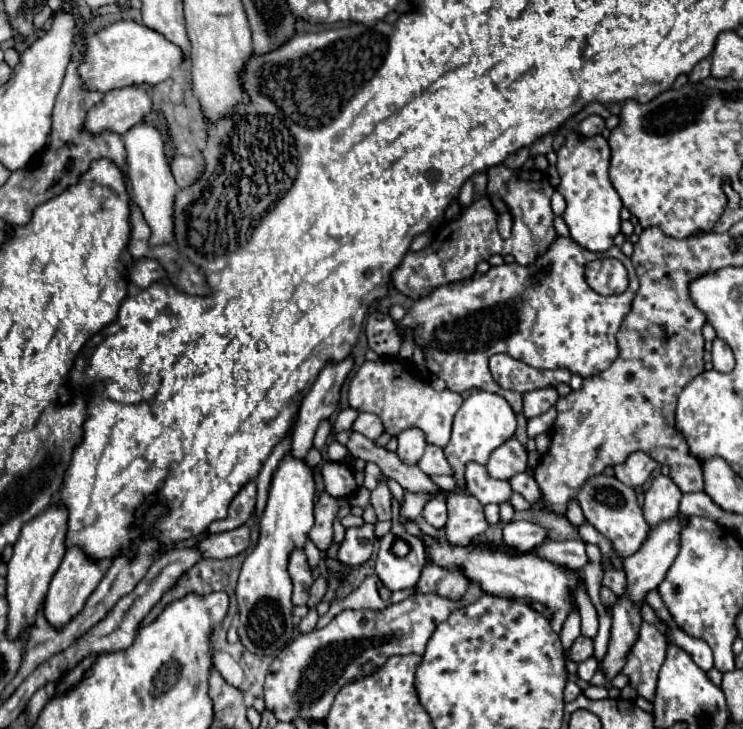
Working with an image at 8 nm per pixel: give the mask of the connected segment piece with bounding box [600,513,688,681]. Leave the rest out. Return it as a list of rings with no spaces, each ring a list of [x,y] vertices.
[[[678,513],[674,517],[670,517],[668,521],[662,521],[660,525],[652,527],[648,533],[648,539],[644,541],[644,545],[640,547],[640,551],[636,551],[634,555],[624,559],[624,573],[626,573],[626,591],[624,595],[620,595],[612,607],[612,629],[610,629],[610,641],[608,641],[608,651],[604,655],[604,659],[600,661],[600,669],[604,673],[604,677],[610,681],[612,677],[616,677],[622,667],[624,661],[632,649],[632,645],[636,643],[638,631],[640,631],[640,607],[646,603],[646,595],[652,589],[658,589],[660,581],[664,579],[664,573],[668,573],[672,561],[676,559],[676,553],[680,551],[680,529],[684,527],[684,521],[688,521],[686,515]]]

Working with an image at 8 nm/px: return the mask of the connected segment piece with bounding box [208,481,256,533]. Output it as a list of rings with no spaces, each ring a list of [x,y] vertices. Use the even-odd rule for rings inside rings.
[[[250,481],[232,499],[232,503],[228,507],[228,517],[220,519],[220,521],[214,521],[208,527],[208,531],[210,533],[222,533],[222,531],[230,531],[230,529],[236,529],[236,527],[244,525],[254,513],[254,503],[256,503],[256,483]]]

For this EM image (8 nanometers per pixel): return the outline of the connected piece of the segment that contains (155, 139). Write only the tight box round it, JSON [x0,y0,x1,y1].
[124,123,176,245]

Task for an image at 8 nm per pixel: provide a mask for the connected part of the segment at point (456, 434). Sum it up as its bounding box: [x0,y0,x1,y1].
[444,391,516,495]

